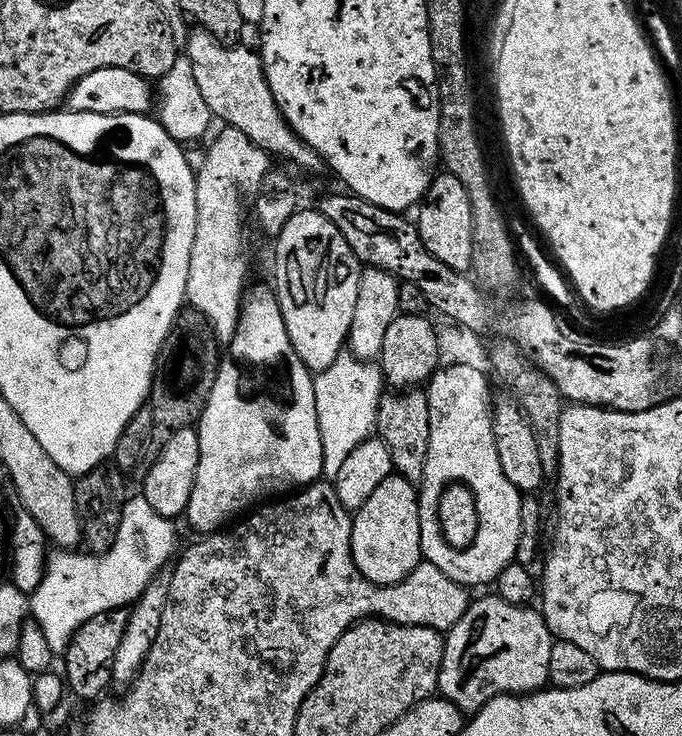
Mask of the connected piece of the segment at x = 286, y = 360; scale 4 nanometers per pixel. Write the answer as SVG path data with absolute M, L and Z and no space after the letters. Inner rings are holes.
M268 287L256 288L251 292L252 289L243 301L240 318L236 322L236 332L230 341L233 358L249 364L249 368L240 373L238 365L221 363L216 369L210 398L202 410L196 428L200 447L198 470L194 490L190 490L190 502L186 509L189 526L200 532L196 534L211 534L223 529L229 522L235 521L265 498L299 489L306 484L315 484L321 479L324 470L322 434L318 430L318 414L312 385L313 373L309 372L302 358L298 358L298 354L294 352L294 346L290 344L290 334L286 334L275 291Z

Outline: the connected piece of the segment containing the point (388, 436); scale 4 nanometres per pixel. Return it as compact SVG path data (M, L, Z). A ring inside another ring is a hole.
M388 390L381 395L376 411L375 435L390 450L395 475L419 485L426 470L426 454L430 450L430 406L424 390Z

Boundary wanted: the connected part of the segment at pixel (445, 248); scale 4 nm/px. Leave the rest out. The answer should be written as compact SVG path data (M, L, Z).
M441 171L433 176L416 214L414 223L424 249L434 254L438 262L446 262L446 266L454 271L467 273L472 266L472 215L470 198L466 198L466 186L462 186L462 182L458 182L458 178L449 172Z

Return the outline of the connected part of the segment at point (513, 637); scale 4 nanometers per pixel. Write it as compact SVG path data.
M495 594L473 599L466 614L444 636L439 695L454 702L461 712L471 714L495 696L531 694L549 683L553 639L535 607L511 604Z

